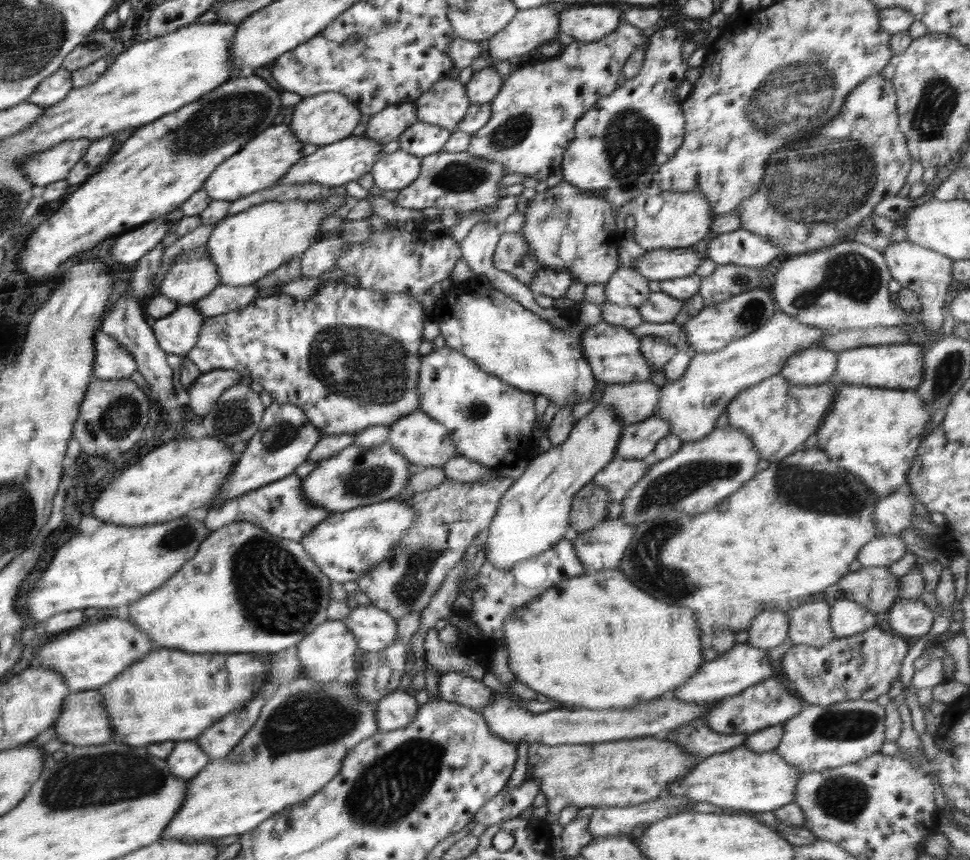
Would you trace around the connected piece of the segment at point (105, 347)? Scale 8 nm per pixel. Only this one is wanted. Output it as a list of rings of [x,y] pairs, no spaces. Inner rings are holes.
[[[98,331],[96,355],[93,378],[125,379],[136,372],[136,358],[109,333]]]

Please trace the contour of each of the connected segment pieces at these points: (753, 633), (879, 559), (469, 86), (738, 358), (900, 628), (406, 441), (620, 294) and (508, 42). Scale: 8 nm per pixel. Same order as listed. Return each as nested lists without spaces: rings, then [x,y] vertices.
[[[778,609],[762,611],[754,617],[748,628],[747,642],[760,649],[770,650],[784,642],[788,636],[788,626],[790,626],[790,617],[787,611]]]
[[[884,534],[875,536],[858,552],[856,559],[864,567],[889,567],[894,561],[907,554],[906,544],[900,534]]]
[[[494,66],[475,71],[470,81],[465,84],[470,104],[484,104],[494,100],[500,92],[503,79],[504,76],[501,76]]]
[[[778,309],[758,330],[733,340],[722,350],[695,353],[686,372],[680,378],[668,378],[668,382],[661,388],[662,397],[655,417],[668,420],[671,434],[681,441],[702,440],[717,430],[718,418],[725,413],[730,402],[740,392],[770,376],[778,375],[786,360],[796,352],[804,348],[818,347],[824,336],[838,331],[836,327],[822,329],[802,323]]]
[[[898,599],[888,609],[887,628],[905,638],[928,637],[936,613],[920,599]]]
[[[421,411],[404,416],[388,428],[388,442],[393,450],[400,452],[409,462],[422,465],[424,468],[445,466],[459,454],[455,444],[450,440],[447,429]]]
[[[620,266],[605,282],[608,303],[638,307],[650,296],[648,279],[634,267]]]
[[[548,2],[529,9],[517,9],[515,17],[500,32],[488,40],[490,47],[487,53],[496,58],[495,62],[506,61],[514,56],[521,57],[535,47],[557,39],[558,24],[560,24],[558,14],[562,8],[562,5]]]

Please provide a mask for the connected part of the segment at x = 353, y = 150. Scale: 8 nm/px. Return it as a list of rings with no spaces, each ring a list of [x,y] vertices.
[[[366,135],[350,136],[334,142],[332,144],[322,146],[310,155],[304,156],[302,160],[294,164],[292,168],[280,180],[278,184],[292,184],[298,182],[318,182],[325,189],[341,186],[357,180],[362,175],[368,176],[372,166],[378,160],[378,154],[382,152],[383,144],[366,137]]]

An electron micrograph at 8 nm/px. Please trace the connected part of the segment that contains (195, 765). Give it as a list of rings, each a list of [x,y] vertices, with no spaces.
[[[194,739],[177,742],[178,744],[166,758],[170,772],[180,778],[192,778],[210,762],[210,758]]]

